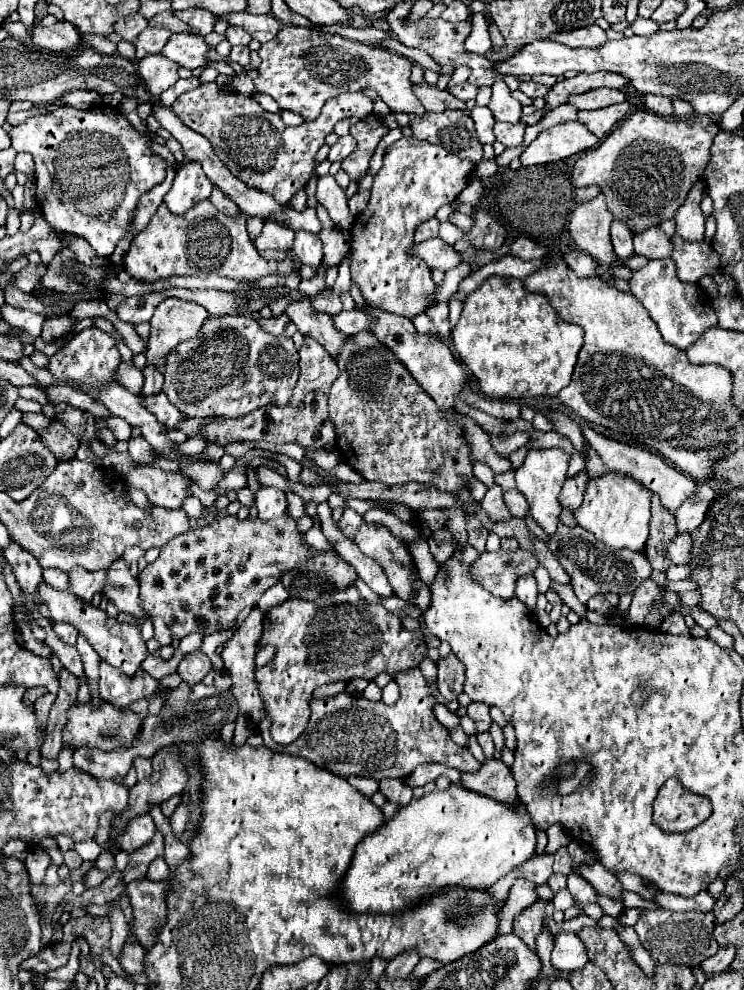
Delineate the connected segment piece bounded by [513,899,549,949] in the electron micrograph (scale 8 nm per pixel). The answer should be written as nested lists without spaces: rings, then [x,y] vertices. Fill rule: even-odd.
[[[537,899],[537,903],[519,911],[513,919],[513,931],[521,935],[521,939],[533,949],[535,949],[535,935],[541,931],[541,925],[543,925],[547,903],[549,903],[547,899]]]

